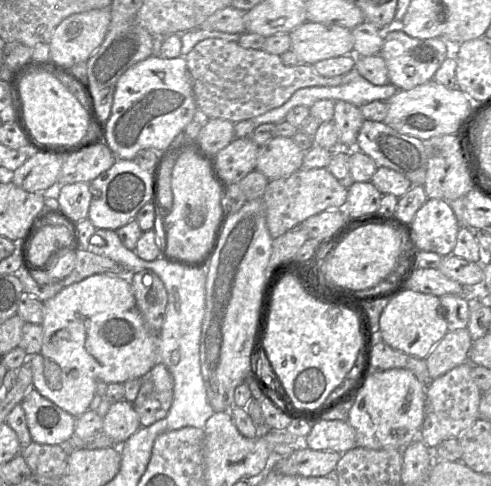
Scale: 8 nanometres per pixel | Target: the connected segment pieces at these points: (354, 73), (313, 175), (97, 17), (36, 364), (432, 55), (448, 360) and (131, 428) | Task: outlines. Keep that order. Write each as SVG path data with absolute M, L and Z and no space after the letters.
M218 38L198 42L184 57L197 108L208 118L225 119L233 123L252 119L283 105L301 88L340 86L361 77L356 68L338 76L323 77L313 65L288 66L279 55L262 49L243 48L237 42Z
M327 167L299 169L289 177L269 181L262 199L265 206L266 225L274 239L311 216L325 210L344 209L347 188L338 182Z
M110 7L68 16L51 37L50 61L68 69L77 63L87 62L104 41L110 21Z
M94 274L83 279L80 282L73 283L64 287L52 298L43 301L43 321L41 323L43 328L43 338L40 350L33 354L28 355L31 358L32 367L32 387L35 388L43 397L50 400L58 407L68 411L74 416L80 416L87 409L95 396L95 387L99 381L114 381L126 380L131 377L141 377L148 372L159 361L159 333L150 331L137 307L132 287L130 285L129 275L113 275L113 274Z
M393 25L384 31L384 43L380 54L387 67L389 83L399 90L410 90L433 79L435 72L447 58L447 41L441 37L414 38L397 25Z
M467 328L448 331L425 358L431 379L468 361L473 339Z
M123 398L110 404L104 416L104 432L115 444L123 444L140 427L141 422L133 401Z

